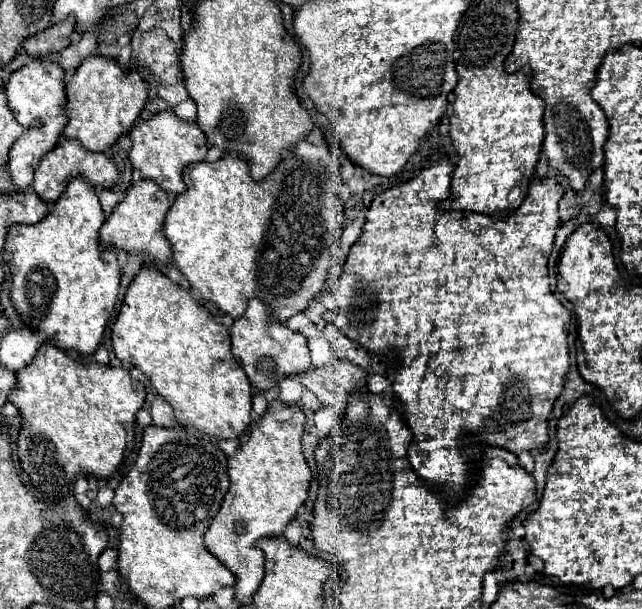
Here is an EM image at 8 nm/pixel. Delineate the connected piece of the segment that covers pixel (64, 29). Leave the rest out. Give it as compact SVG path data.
M69 16L65 22L53 24L51 28L47 28L47 32L39 32L39 36L29 36L23 42L21 52L31 58L43 58L47 54L61 52L63 48L67 48L71 44L73 30L75 30L73 20Z

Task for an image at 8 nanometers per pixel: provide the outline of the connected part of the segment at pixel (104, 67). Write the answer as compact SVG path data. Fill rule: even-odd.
M91 56L73 74L67 84L67 102L63 112L67 116L67 126L63 130L65 140L77 140L83 148L91 152L105 152L113 146L129 128L135 126L137 118L147 100L147 84L141 80L137 70L123 72L121 66L111 58Z

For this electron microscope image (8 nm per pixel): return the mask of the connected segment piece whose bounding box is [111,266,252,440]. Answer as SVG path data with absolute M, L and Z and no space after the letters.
M145 266L127 288L111 340L115 356L123 364L139 368L157 394L171 404L179 426L191 426L217 440L245 434L252 423L251 384L231 354L229 330L217 324L215 316L199 306L189 290Z

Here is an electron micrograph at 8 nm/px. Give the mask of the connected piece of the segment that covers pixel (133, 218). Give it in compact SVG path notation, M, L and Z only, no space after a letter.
M139 180L127 190L123 202L117 204L117 208L101 226L101 232L99 232L101 248L123 250L127 254L143 254L147 262L155 266L167 266L171 258L171 246L163 236L163 220L169 208L171 208L171 202L167 192L163 192L151 180Z

